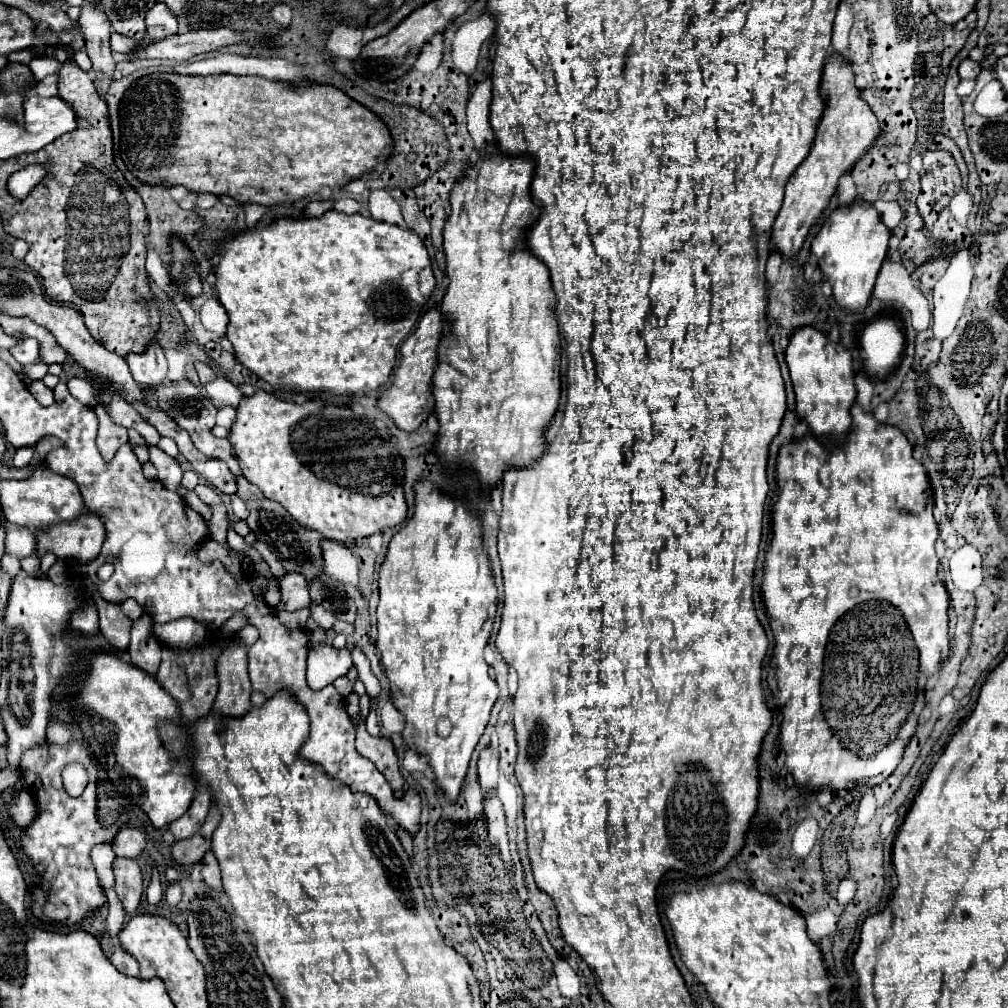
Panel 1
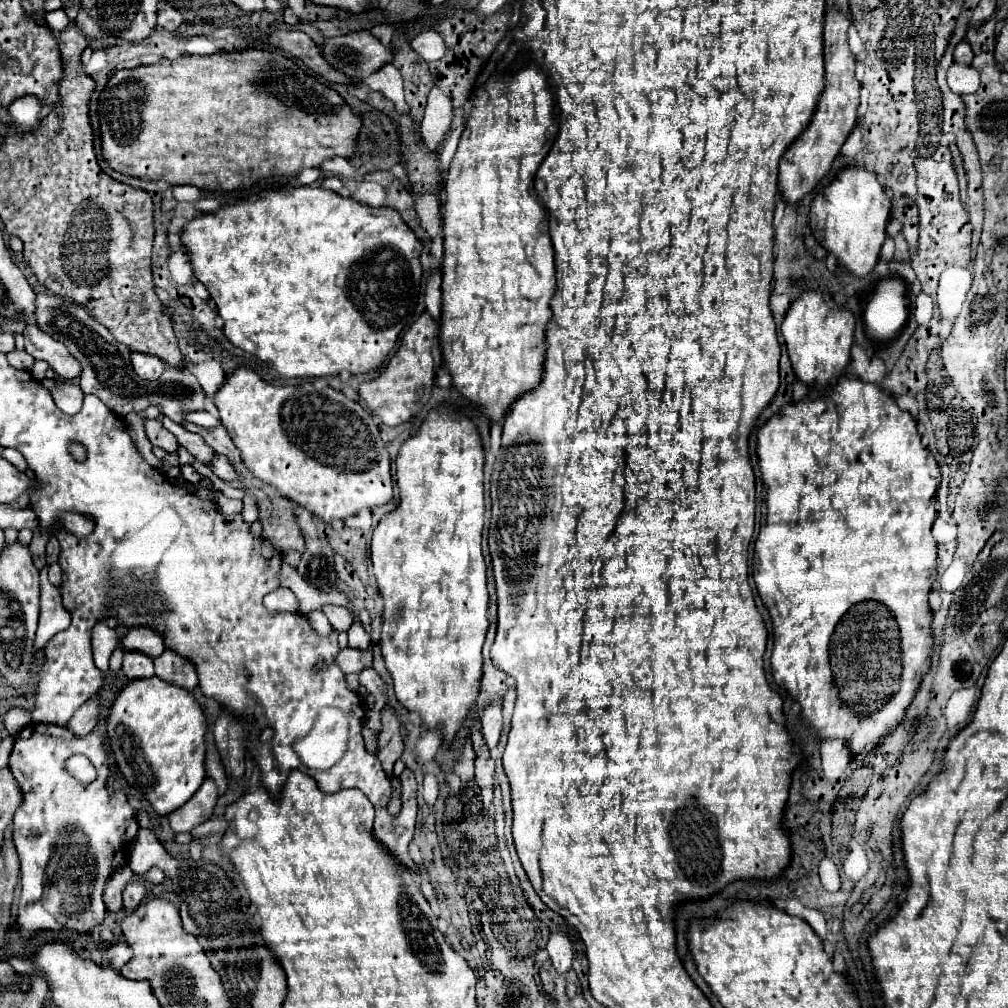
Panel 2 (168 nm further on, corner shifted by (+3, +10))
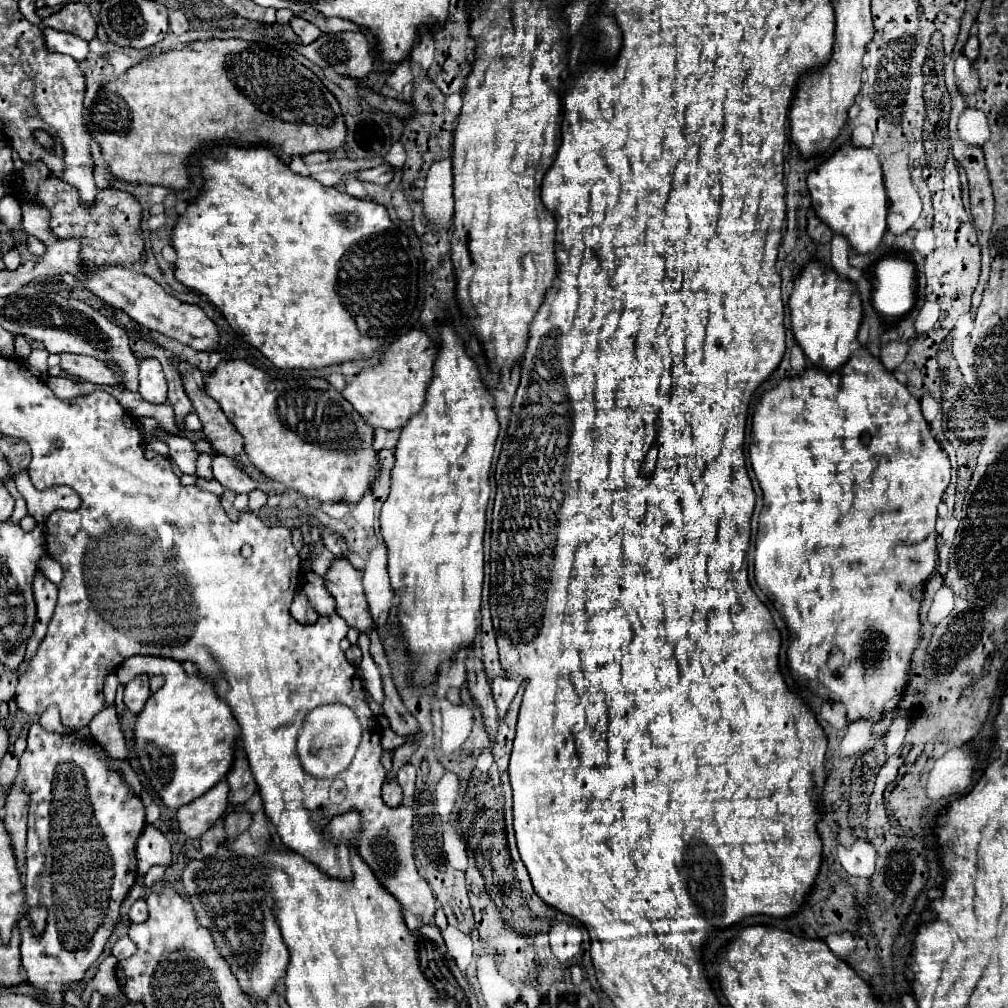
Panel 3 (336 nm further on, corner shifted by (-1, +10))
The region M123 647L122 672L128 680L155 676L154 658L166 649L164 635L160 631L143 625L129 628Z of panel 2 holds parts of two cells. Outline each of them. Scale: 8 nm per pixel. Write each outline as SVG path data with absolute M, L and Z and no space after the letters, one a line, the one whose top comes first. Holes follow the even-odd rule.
M138 625L129 628L123 639L124 650L136 650L156 658L166 649L164 635L155 628Z
M124 650L122 672L128 680L153 677L154 658L141 651Z

